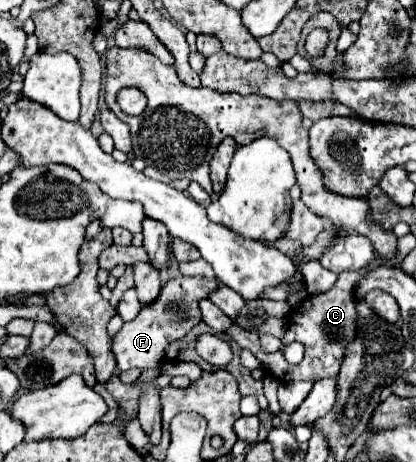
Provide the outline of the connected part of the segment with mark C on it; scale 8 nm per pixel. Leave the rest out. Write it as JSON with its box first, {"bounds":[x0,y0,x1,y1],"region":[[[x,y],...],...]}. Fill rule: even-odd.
{"bounds":[226,263,375,380],"region":[[[370,263],[368,268],[362,268],[358,272],[342,272],[338,276],[338,282],[328,292],[310,296],[296,310],[292,310],[288,330],[286,330],[286,336],[282,338],[282,342],[288,344],[292,340],[298,340],[298,342],[304,344],[304,348],[306,348],[304,360],[300,364],[296,364],[296,366],[288,364],[286,358],[282,356],[282,352],[274,352],[274,354],[262,352],[262,348],[258,344],[258,336],[254,336],[254,332],[242,330],[240,326],[232,324],[226,330],[226,334],[234,342],[238,342],[240,348],[250,350],[260,360],[262,368],[268,374],[272,374],[274,378],[280,378],[280,380],[322,380],[322,378],[336,376],[336,372],[340,372],[340,360],[344,360],[344,348],[348,346],[348,342],[352,342],[356,338],[354,284],[356,284],[358,276],[364,276],[372,268],[375,268],[375,263]]]}

